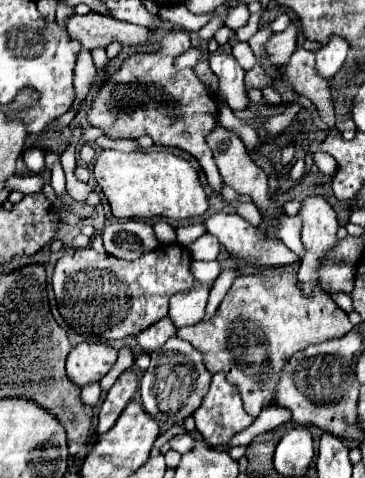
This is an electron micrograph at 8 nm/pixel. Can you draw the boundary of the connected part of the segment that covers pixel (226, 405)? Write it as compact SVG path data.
M223 372L213 376L211 388L197 412L193 412L193 418L197 430L211 446L229 442L237 432L245 430L253 422L253 418L243 408L237 388L227 382Z

